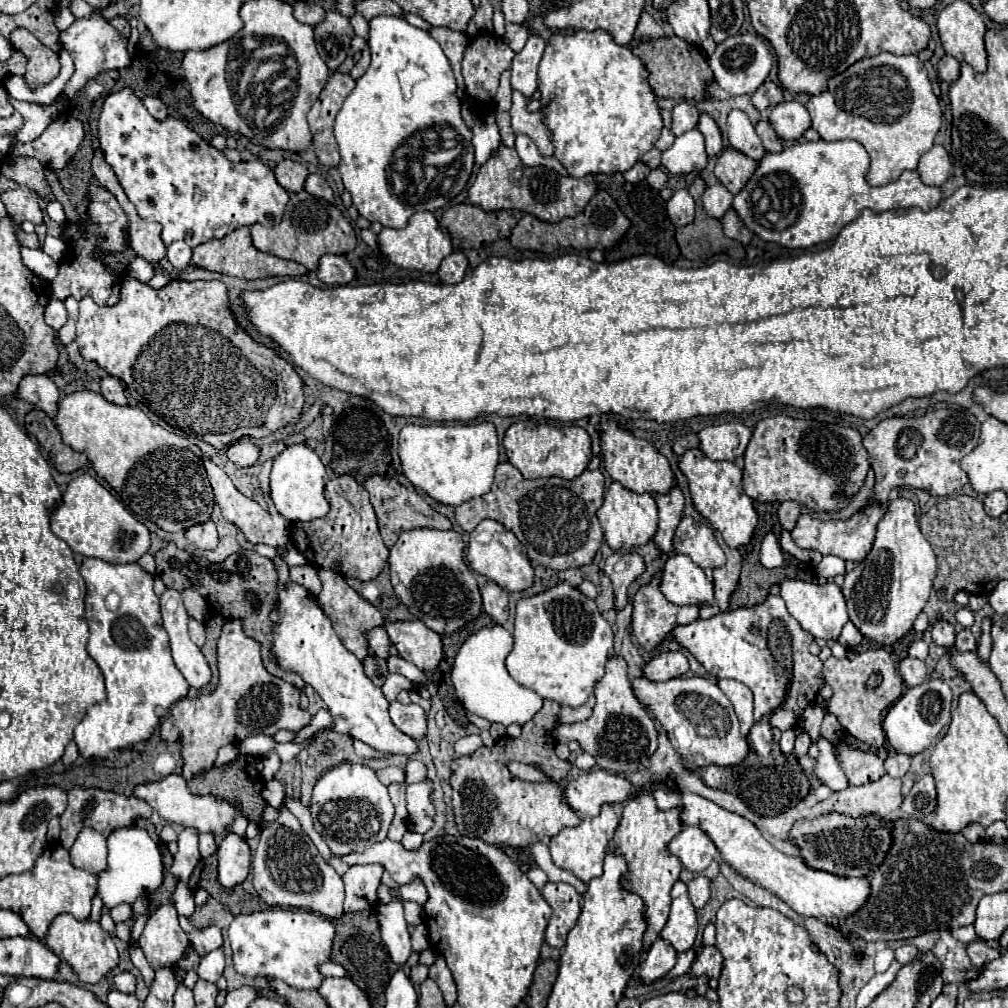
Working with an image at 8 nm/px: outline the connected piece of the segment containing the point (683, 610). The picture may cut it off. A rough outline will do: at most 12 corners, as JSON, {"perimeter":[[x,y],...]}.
{"perimeter":[[659,580],[633,598],[633,634],[653,650],[677,624],[699,618],[699,604],[665,600]]}

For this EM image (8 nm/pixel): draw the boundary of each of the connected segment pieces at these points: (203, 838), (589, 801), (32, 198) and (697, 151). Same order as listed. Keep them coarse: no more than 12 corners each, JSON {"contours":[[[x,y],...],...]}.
{"contours":[[[199,836],[199,852],[203,858],[217,852],[215,838]],[[597,768],[569,780],[563,798],[581,818],[625,802],[633,786]],[[25,188],[1,194],[15,222],[43,222],[37,194]],[[695,128],[663,152],[671,174],[707,166],[703,134]]]}

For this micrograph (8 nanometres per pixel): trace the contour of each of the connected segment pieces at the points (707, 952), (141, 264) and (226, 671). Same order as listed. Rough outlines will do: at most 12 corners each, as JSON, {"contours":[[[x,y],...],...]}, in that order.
{"contours":[[[715,946],[697,954],[689,976],[719,978],[723,956]],[[137,256],[129,264],[129,276],[149,282],[155,274],[153,264]],[[241,620],[225,622],[217,688],[159,726],[185,780],[225,744],[299,730],[299,690],[263,668]]]}

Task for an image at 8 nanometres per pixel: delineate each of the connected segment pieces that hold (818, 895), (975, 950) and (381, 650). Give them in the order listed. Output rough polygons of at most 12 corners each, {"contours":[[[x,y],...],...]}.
{"contours":[[[653,792],[681,806],[721,858],[797,914],[847,918],[867,880],[839,878],[775,850],[747,818],[693,792]],[[983,940],[967,944],[967,954],[977,970],[1001,956]],[[383,628],[369,632],[371,652],[377,658],[387,660],[389,640]]]}

